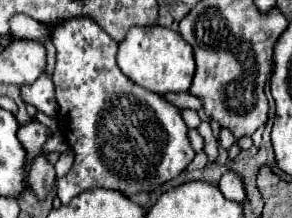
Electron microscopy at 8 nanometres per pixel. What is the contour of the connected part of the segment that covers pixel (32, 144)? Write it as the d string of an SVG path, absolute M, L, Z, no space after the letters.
M30 119L28 123L20 125L18 139L20 139L20 143L24 145L24 149L28 153L28 161L34 159L42 151L48 135L52 135L52 131L46 125L42 125L40 121L36 121L36 119Z

